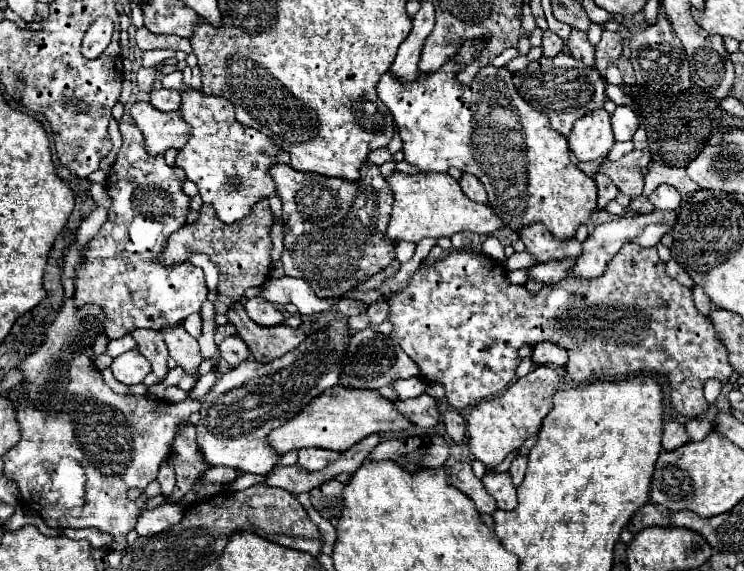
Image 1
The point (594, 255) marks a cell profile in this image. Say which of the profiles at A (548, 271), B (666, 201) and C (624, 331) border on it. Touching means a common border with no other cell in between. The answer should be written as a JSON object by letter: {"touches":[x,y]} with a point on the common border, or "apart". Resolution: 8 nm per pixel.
{"A":{"touches":[573,267]},"B":{"touches":[670,210]},"C":{"touches":[612,259]}}

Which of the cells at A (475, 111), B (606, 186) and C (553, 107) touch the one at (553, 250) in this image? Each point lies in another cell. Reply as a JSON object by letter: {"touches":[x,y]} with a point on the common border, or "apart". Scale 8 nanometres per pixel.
{"A":{"touches":[547,229]},"B":"apart","C":"apart"}

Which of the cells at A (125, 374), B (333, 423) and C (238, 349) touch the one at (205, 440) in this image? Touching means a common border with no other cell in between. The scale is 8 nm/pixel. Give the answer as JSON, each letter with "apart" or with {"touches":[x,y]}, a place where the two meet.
{"A":"apart","B":{"touches":[293,417]},"C":{"touches":[241,362]}}

